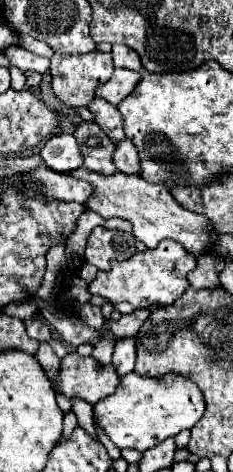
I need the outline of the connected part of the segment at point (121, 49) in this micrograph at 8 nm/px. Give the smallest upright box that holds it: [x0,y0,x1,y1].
[113,45,141,71]

